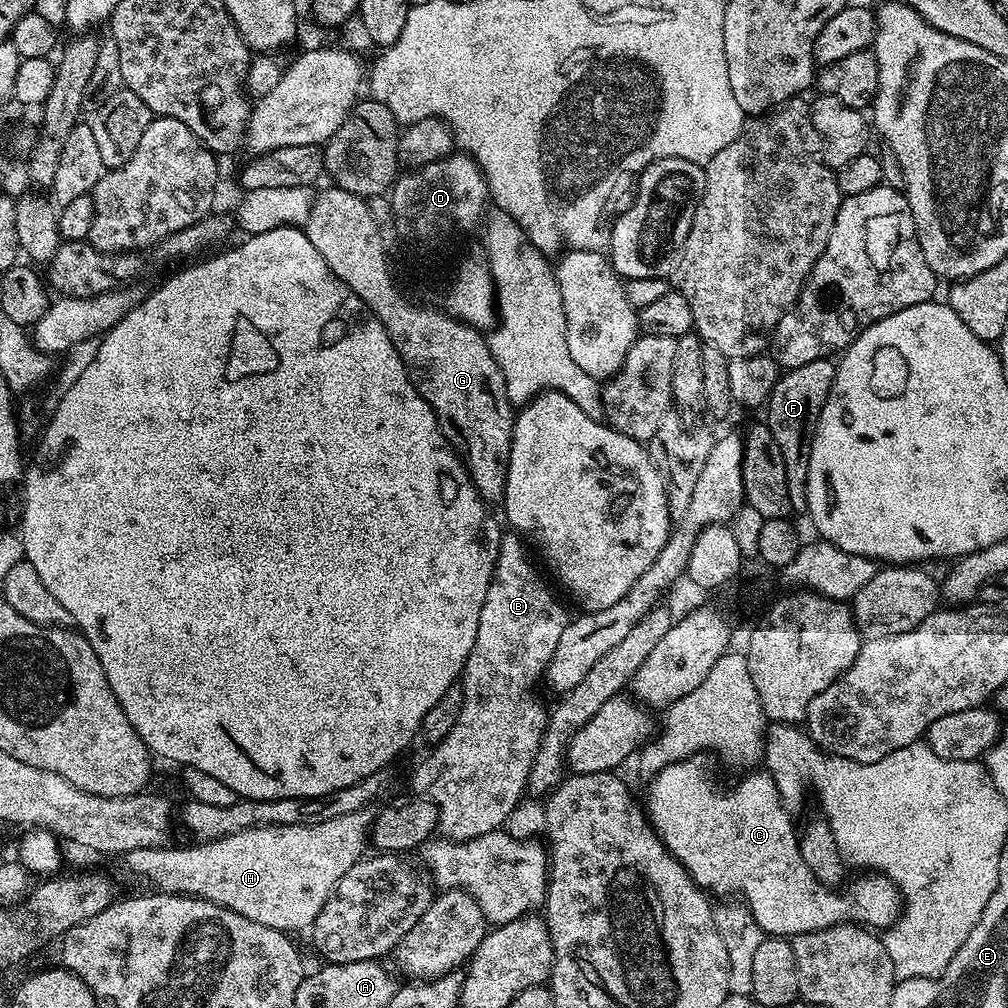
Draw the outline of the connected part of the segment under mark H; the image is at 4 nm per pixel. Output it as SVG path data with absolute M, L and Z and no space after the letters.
M362 808L354 814L341 814L339 818L330 818L330 822L303 824L302 826L284 826L263 824L260 828L247 828L238 834L220 836L217 840L189 843L189 848L139 848L123 857L124 864L136 876L141 876L153 889L165 894L195 896L209 900L223 908L250 918L262 926L276 928L279 932L297 934L311 929L322 906L336 889L336 884L365 855L370 840L373 813Z

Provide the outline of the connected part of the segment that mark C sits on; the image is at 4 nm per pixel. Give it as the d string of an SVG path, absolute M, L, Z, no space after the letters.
M697 754L688 757L687 760L679 760L664 768L661 772L655 773L651 777L652 785L648 788L648 804L646 803L646 815L650 827L656 831L656 835L660 837L660 841L668 848L671 854L680 865L688 872L688 877L695 882L697 886L707 890L716 898L732 898L741 892L743 903L746 904L752 912L754 919L758 922L758 926L768 936L778 936L781 938L791 938L798 934L806 934L814 930L826 930L835 924L859 924L869 930L887 930L896 923L902 911L902 897L899 890L894 886L892 880L887 880L885 876L879 874L860 874L860 877L851 884L845 883L839 890L828 888L822 882L818 882L818 878L814 878L814 874L810 870L810 866L806 866L806 862L800 853L800 841L798 839L798 828L792 825L792 820L788 817L789 809L780 802L780 795L776 789L776 783L772 781L771 776L764 770L752 770L741 778L737 784L732 784L723 792L716 785L716 780L712 777L712 772L708 769L708 764L703 755Z

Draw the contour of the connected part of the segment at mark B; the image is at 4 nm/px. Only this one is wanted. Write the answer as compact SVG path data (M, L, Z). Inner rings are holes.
M501 535L500 545L498 546L498 558L496 559L496 569L492 575L490 586L486 590L486 602L482 602L482 614L478 622L476 641L470 650L468 660L464 664L462 673L464 701L462 702L462 710L458 714L458 722L454 726L454 730L450 730L450 734L446 734L446 738L443 742L435 745L435 747L429 751L432 753L417 766L416 773L412 776L411 791L417 796L425 796L430 802L434 802L434 806L438 806L437 825L439 835L450 840L457 841L478 838L482 834L497 831L501 826L507 825L510 810L514 810L514 806L522 799L522 793L528 787L528 775L532 769L534 758L538 754L538 746L544 737L544 730L548 727L549 709L547 707L544 709L543 702L532 693L532 687L534 687L539 680L541 683L541 681L545 679L548 663L550 662L550 658L554 658L554 650L558 647L558 638L562 638L562 630L566 630L570 613L556 601L556 596L548 589L547 582L536 573L535 566L528 561L527 551L529 552L529 549L526 547L525 541L521 539L519 535Z

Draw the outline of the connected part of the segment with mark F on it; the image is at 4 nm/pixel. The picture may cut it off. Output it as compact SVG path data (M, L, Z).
M802 366L789 368L774 386L766 405L768 429L770 434L774 434L774 442L778 442L778 450L782 450L782 462L786 462L786 486L793 513L803 513L808 507L808 463L812 433L816 431L820 411L831 389L829 380L802 380Z

